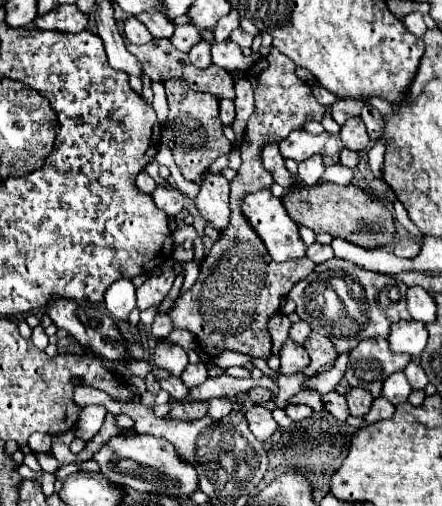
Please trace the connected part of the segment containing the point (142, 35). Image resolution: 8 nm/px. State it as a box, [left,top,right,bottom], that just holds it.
[123,17,153,45]

